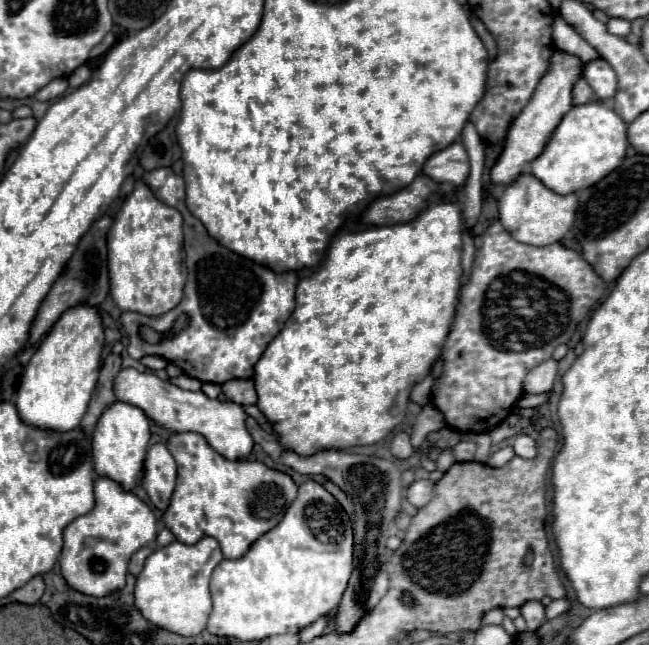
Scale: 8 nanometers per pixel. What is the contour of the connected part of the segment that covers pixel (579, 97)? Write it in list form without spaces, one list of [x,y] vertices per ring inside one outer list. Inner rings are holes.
[[[580,78],[580,80],[574,84],[572,96],[574,96],[572,104],[584,104],[584,102],[594,100],[594,92],[592,92],[592,88],[588,86],[588,82],[586,82],[584,78]]]

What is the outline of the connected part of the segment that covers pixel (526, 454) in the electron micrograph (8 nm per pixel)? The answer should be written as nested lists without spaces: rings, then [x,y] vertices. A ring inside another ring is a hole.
[[[518,434],[514,438],[512,448],[514,448],[516,456],[520,456],[520,458],[534,458],[536,456],[536,440],[526,434]]]

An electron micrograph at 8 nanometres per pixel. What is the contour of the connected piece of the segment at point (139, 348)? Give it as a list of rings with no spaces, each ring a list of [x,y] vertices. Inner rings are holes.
[[[158,168],[152,172],[146,172],[142,178],[152,192],[166,202],[168,206],[174,206],[180,210],[180,214],[184,216],[184,250],[186,250],[186,268],[188,268],[188,282],[184,288],[184,298],[182,302],[160,316],[144,316],[138,312],[122,312],[120,322],[128,334],[128,354],[132,358],[144,358],[144,356],[162,356],[168,362],[180,366],[188,376],[200,380],[200,382],[212,382],[212,384],[224,384],[228,380],[234,378],[252,378],[254,376],[254,364],[258,362],[258,358],[262,356],[262,352],[266,350],[266,346],[272,342],[272,338],[282,330],[282,326],[286,324],[286,320],[290,318],[292,310],[294,310],[294,292],[296,292],[296,284],[298,284],[298,274],[296,272],[274,272],[268,266],[256,264],[248,258],[238,256],[236,252],[224,248],[216,238],[212,238],[208,234],[208,230],[204,228],[204,224],[190,214],[190,210],[186,208],[186,192],[184,192],[184,180],[182,176],[176,176],[170,168]],[[180,314],[188,314],[190,316],[190,326],[180,332],[180,334],[172,334],[170,338],[162,338],[158,344],[146,344],[140,336],[138,336],[138,326],[146,324],[154,330],[162,332],[170,332],[176,318]]]

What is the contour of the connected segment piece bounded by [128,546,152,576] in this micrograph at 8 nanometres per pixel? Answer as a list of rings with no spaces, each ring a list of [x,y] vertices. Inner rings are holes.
[[[146,546],[146,548],[140,548],[132,558],[130,558],[130,568],[128,568],[128,572],[130,574],[134,574],[134,576],[138,576],[140,572],[142,572],[142,566],[144,566],[144,560],[146,560],[146,556],[152,552],[152,548],[150,546]]]

